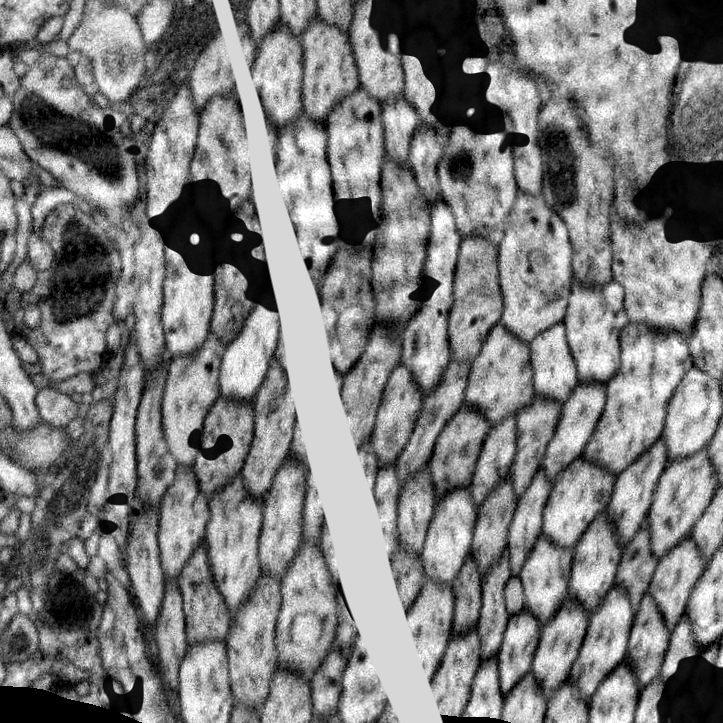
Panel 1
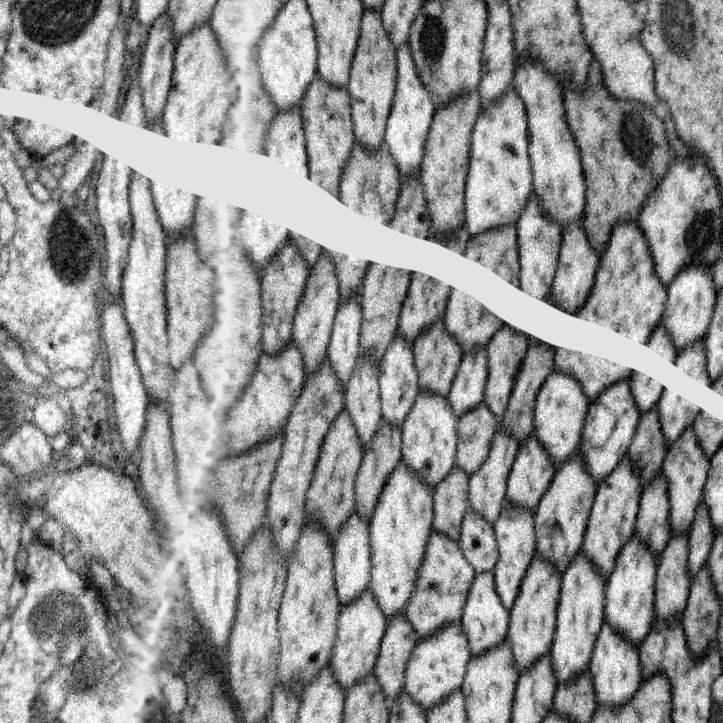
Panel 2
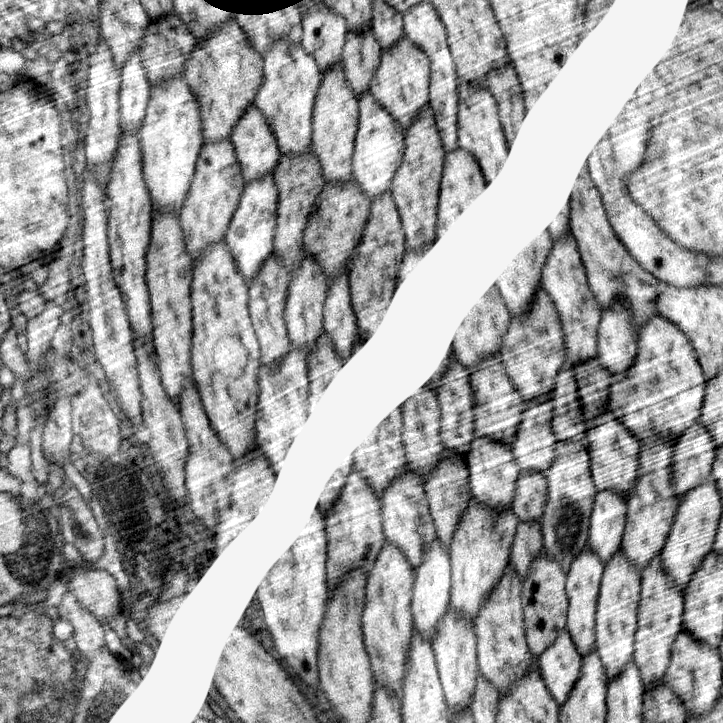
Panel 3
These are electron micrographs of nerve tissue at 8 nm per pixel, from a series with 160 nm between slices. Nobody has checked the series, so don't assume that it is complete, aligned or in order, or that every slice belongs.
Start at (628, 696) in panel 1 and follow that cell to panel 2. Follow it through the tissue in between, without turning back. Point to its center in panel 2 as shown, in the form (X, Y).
(631, 589)

